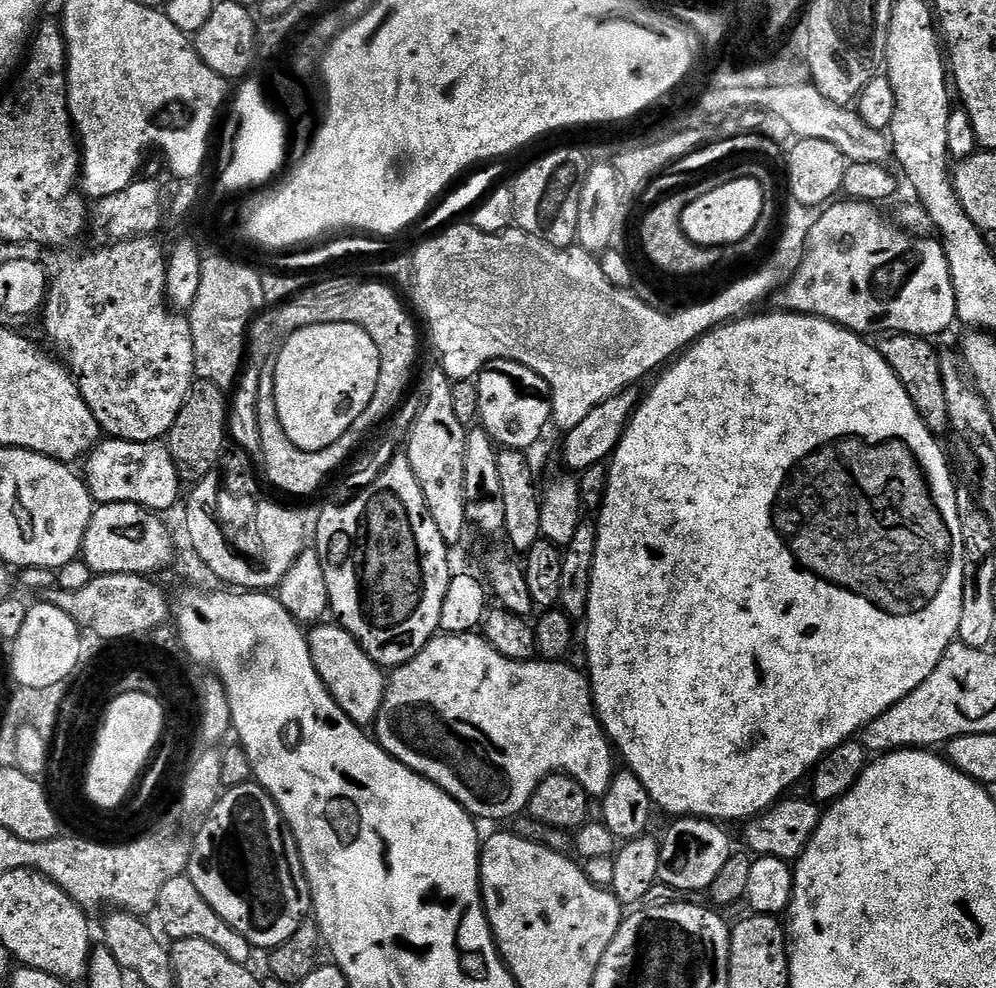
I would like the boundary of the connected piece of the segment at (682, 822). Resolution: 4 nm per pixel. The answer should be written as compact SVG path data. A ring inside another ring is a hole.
M676 818L671 821L664 840L660 844L661 885L676 892L700 892L707 890L721 873L732 854L734 846L728 841L719 823L703 818Z

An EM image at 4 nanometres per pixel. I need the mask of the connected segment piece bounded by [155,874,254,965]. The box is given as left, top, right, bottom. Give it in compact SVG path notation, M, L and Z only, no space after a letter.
M187 874L178 878L170 878L166 886L158 894L155 915L160 916L160 924L164 927L164 932L169 936L169 941L175 942L182 938L202 938L202 942L210 942L210 946L218 946L226 958L234 962L247 965L248 959L254 955L254 949L238 930L234 930L228 923L214 911L210 902L198 894L198 886L194 886L192 879Z

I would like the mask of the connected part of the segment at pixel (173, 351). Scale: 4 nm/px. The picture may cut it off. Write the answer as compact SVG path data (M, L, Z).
M151 235L137 236L135 239L118 240L107 246L100 246L97 252L88 252L77 258L73 264L68 264L60 272L60 277L51 281L46 297L46 316L48 312L48 328L56 339L58 347L64 351L63 359L67 367L76 378L76 385L80 387L80 397L90 406L94 418L100 424L101 433L118 440L130 442L150 442L167 437L168 431L174 426L174 418L188 401L189 395L197 379L196 363L194 362L194 338L190 334L188 317L177 314L168 302L168 256L166 248Z

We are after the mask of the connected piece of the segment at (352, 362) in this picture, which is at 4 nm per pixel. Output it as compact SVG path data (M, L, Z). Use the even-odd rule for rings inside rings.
M311 324L305 328L300 328L279 345L276 356L277 372L274 374L276 412L278 418L281 419L282 428L286 432L286 436L290 438L290 442L294 446L300 447L304 451L326 450L328 446L334 445L334 442L338 442L339 439L343 438L354 422L358 420L358 416L371 405L371 399L374 398L375 386L378 385L380 374L380 351L374 342L374 338L370 338L370 334L366 334L366 330L362 330L357 324Z

